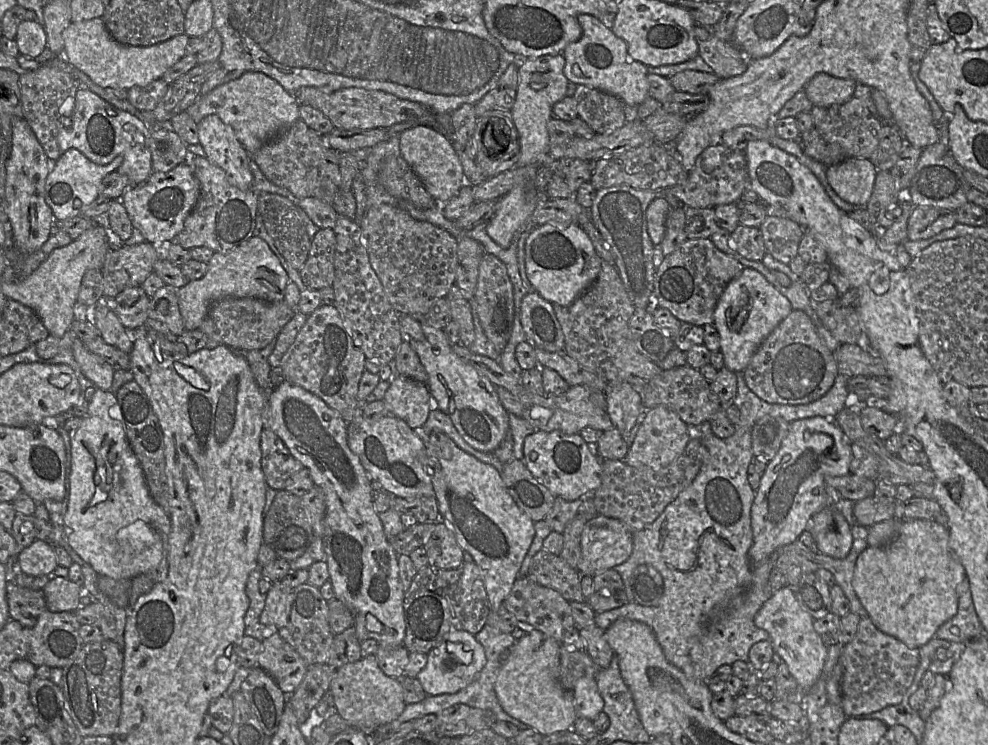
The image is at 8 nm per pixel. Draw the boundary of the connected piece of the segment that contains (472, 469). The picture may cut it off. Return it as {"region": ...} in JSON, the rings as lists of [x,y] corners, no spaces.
{"region":[[[434,431],[422,437],[426,446],[428,467],[431,470],[440,519],[452,528],[458,544],[472,556],[482,576],[491,611],[496,611],[510,594],[514,582],[520,577],[523,560],[535,536],[534,521],[518,507],[507,491],[501,473],[492,465],[481,462],[465,452],[442,432]]]}

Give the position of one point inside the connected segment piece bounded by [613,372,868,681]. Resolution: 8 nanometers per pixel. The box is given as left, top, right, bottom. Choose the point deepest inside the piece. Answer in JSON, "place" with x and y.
{"place":[699,544]}

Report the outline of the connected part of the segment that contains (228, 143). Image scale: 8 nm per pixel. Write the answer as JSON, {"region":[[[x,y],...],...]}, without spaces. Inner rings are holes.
{"region":[[[216,115],[204,117],[198,124],[199,144],[205,151],[205,158],[214,166],[221,168],[228,181],[242,191],[252,189],[253,175],[249,167],[252,156],[237,139],[231,126],[224,124]]]}

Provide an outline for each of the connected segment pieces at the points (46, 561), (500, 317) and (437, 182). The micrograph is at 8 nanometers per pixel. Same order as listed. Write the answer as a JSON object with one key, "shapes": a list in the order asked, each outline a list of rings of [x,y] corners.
{"shapes":[[[[39,539],[22,549],[17,561],[19,571],[32,576],[51,574],[59,566],[53,545]]],[[[485,254],[480,262],[475,299],[484,333],[498,353],[501,354],[508,343],[519,310],[516,310],[515,307],[513,285],[506,265],[492,254]]],[[[416,126],[399,135],[400,154],[438,204],[452,199],[464,185],[465,176],[453,143],[442,132],[427,126]]]]}

